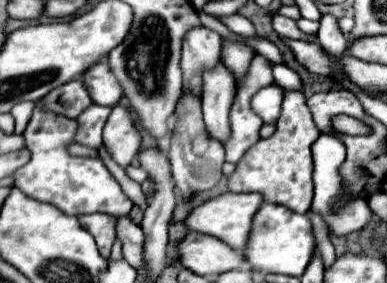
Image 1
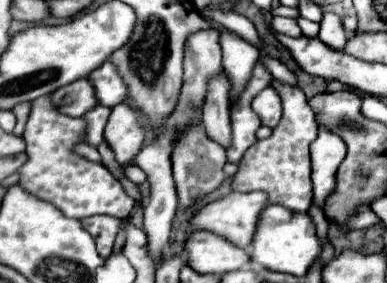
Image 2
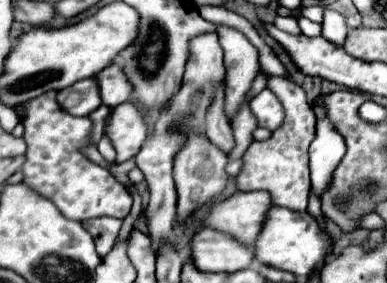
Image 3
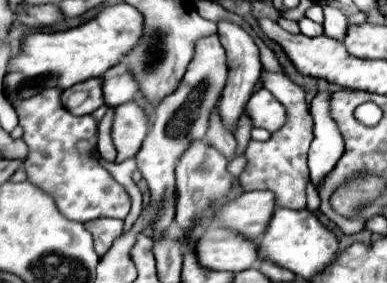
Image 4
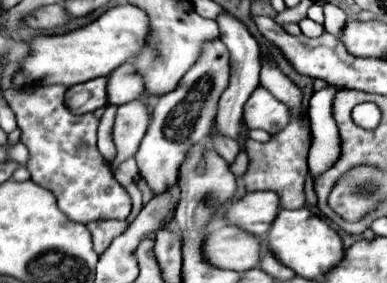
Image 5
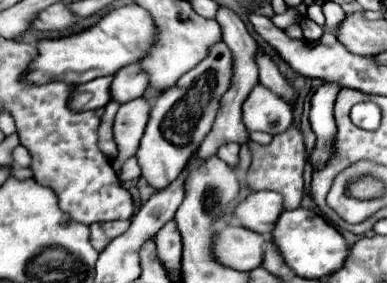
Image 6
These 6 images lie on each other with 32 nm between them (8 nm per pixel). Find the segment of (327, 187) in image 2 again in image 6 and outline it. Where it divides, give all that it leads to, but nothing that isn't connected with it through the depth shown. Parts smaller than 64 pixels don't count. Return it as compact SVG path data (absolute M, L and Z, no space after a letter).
M324 82L318 88L318 92L312 96L310 124L318 136L316 148L312 150L312 166L320 164L320 160L324 160L324 156L328 156L328 152L332 152L332 132L336 130L332 110L334 110L334 100L336 100L336 94L340 92L340 88L342 86L336 82Z

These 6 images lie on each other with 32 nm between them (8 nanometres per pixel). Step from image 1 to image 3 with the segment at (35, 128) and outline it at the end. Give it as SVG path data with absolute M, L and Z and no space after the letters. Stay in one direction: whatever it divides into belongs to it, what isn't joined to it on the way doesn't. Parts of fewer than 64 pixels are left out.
M56 90L52 92L44 92L42 96L36 96L28 102L22 104L24 114L22 114L22 124L24 124L24 140L28 144L30 150L30 166L22 166L24 172L24 182L32 188L36 188L36 192L40 192L42 196L48 196L58 210L70 218L70 220L90 220L90 218L98 218L98 216L112 216L112 218L126 218L132 206L132 198L128 194L128 190L102 166L90 162L84 154L82 148L90 146L92 140L92 120L88 116L84 118L76 118L68 112L64 112L58 106L56 100Z

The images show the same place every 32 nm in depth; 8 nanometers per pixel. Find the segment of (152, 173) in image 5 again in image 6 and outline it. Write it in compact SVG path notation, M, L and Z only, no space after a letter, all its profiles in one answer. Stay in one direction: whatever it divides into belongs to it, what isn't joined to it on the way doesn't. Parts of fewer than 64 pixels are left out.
M220 42L216 44L216 48L212 48L204 62L186 72L172 88L164 90L156 98L136 154L142 166L142 176L154 188L166 188L182 172L190 156L202 144L204 136L210 132L212 122L216 118L220 98L230 88L230 80L232 80L232 52L224 42Z

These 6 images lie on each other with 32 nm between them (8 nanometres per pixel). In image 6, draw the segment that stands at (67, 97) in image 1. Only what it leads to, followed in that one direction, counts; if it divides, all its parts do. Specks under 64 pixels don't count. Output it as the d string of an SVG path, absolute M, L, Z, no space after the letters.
M112 76L96 78L86 84L76 86L76 90L72 92L70 108L74 112L84 112L84 110L96 110L96 108L106 106L112 100L110 84L112 84Z

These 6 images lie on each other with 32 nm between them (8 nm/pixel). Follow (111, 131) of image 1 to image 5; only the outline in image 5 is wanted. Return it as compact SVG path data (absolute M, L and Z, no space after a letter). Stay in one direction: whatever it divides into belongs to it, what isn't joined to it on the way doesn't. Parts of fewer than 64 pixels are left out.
M132 100L124 106L118 106L116 122L114 122L114 144L118 148L118 156L112 162L114 166L122 164L124 160L136 154L140 140L148 130L148 124L150 124L150 114L144 102Z

